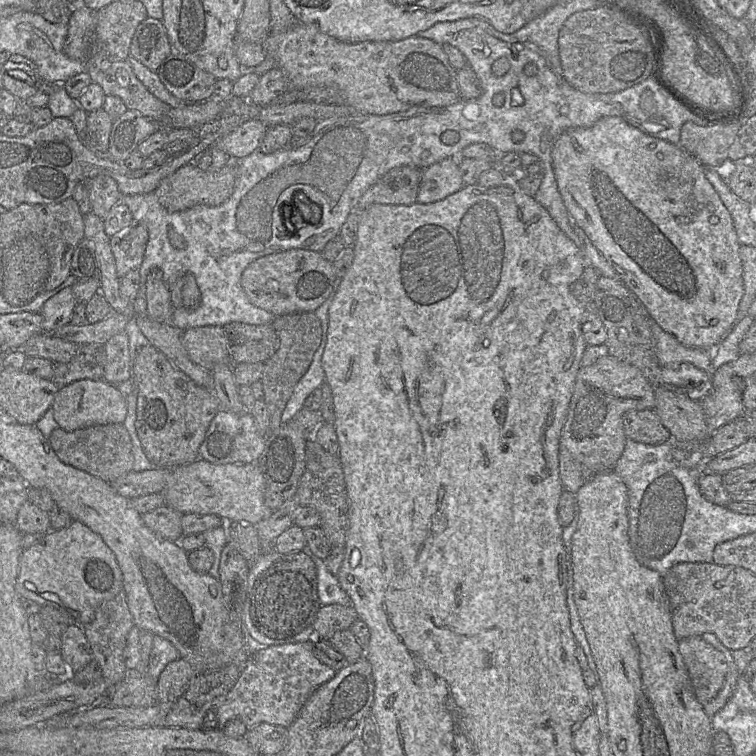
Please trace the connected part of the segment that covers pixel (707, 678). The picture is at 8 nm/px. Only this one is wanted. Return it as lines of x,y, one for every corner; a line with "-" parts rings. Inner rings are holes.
689,636
678,641
678,650
687,668
694,694
704,706
723,687
728,672
726,657
701,636

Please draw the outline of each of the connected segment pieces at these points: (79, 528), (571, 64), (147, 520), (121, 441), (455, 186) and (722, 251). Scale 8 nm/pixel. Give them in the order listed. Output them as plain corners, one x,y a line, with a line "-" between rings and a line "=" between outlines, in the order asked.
72,520
66,528
50,530
21,554
17,578
21,598
66,612
79,625
92,622
97,607
122,591
122,572
114,553
97,533
78,520
=
598,6
572,14
558,37
562,76
587,94
617,93
657,74
658,36
643,18
612,6
=
163,505
142,515
144,524
158,536
172,542
179,542
183,537
181,519
183,514
=
123,424
93,425
74,431
67,431
59,427
51,433
48,440
62,462
97,476
108,483
133,471
132,439
=
446,158
423,170
416,202
437,202
463,187
458,158
=
618,116
603,117
591,127
571,128
563,132
554,144
552,163
558,190
573,222
585,232
599,253
614,268
620,281
639,298
650,317
682,345
714,349
737,322
738,308
744,294
744,283
739,255
740,243
733,221
714,187
707,180
706,168
680,145
649,136

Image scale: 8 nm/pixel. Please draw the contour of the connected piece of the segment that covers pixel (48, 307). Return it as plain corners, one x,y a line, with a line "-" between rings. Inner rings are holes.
72,286
64,288
50,298
40,311
43,332
53,333
56,329
69,324
76,304

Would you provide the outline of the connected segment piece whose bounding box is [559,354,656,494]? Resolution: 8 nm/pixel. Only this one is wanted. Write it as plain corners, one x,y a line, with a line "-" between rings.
608,354
579,369
559,441
563,491
575,494
596,474
613,471
627,440
623,415
634,410
654,410
655,387
637,367

